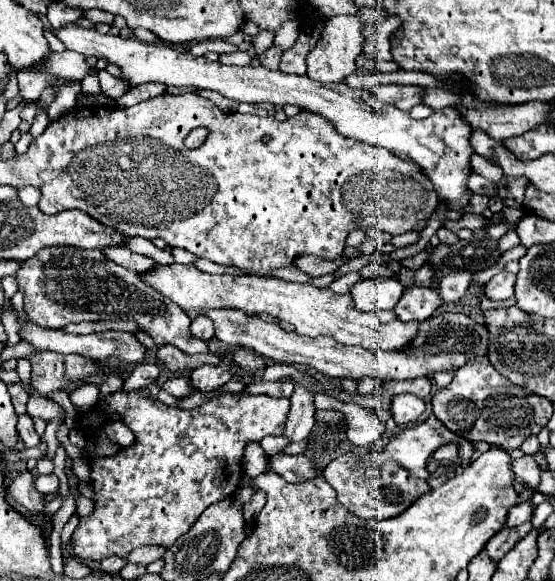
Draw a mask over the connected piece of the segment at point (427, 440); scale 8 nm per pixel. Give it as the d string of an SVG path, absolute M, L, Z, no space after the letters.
M432 416L432 418L428 418L426 422L420 422L420 424L412 426L412 428L406 428L402 434L394 436L394 438L390 440L390 444L386 444L382 450L372 452L372 454L366 458L364 466L366 466L366 468L376 468L376 466L378 466L378 464L382 464L386 458L394 458L398 464L402 464L404 468L408 468L414 476L430 478L430 472L428 472L430 456L432 456L432 452L434 452L434 450L438 450L442 444L448 444L448 442L456 442L456 444L460 446L460 454L458 454L458 462L460 462L460 464L470 462L470 460L472 460L472 456L478 452L478 450L476 450L476 446L474 446L474 442L468 442L466 438L462 438L462 436L458 436L458 434L454 434L454 432L446 430L446 426L444 426L438 418L434 418L434 416Z

